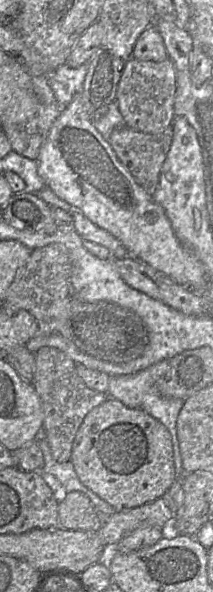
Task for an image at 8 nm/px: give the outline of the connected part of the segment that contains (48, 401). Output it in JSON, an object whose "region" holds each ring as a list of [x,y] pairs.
{"region":[[[42,347],[34,353],[32,385],[43,411],[43,429],[53,458],[60,463],[71,460],[72,445],[85,416],[109,398],[107,393],[89,388],[76,372],[76,363],[64,352]]]}

